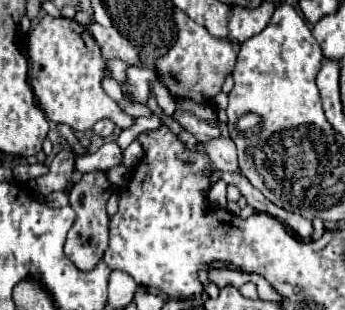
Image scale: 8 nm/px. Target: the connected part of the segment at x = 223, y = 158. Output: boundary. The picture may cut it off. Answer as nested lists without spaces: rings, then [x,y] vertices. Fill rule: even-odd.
[[[214,138],[204,146],[206,154],[210,156],[214,170],[220,172],[238,172],[238,156],[236,146],[230,138]]]

